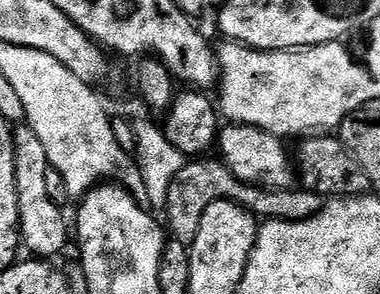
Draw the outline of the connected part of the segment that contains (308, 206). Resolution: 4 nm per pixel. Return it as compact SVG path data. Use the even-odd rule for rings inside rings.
M199 158L194 162L188 163L187 167L181 170L181 174L173 182L171 187L171 199L168 200L165 209L166 215L171 215L171 232L170 235L183 244L190 246L197 238L197 229L201 226L201 214L213 202L218 200L234 200L250 210L256 217L266 218L267 220L308 220L313 218L323 209L325 203L324 197L318 191L312 192L295 192L296 190L264 190L259 186L248 186L242 180L238 180L228 169L227 165L218 159L207 160L211 158Z

